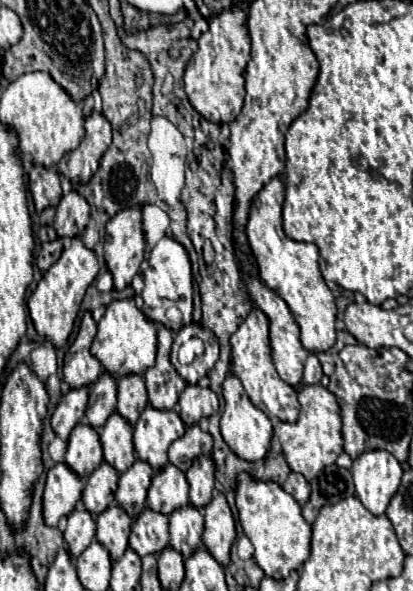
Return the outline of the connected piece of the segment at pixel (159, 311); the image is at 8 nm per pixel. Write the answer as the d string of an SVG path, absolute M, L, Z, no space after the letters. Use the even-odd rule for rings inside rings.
M163 237L151 251L147 269L143 271L145 289L141 293L143 307L141 311L153 323L161 323L171 331L179 331L183 325L191 323L193 313L193 277L191 277L191 263L185 255L185 249L175 239Z

